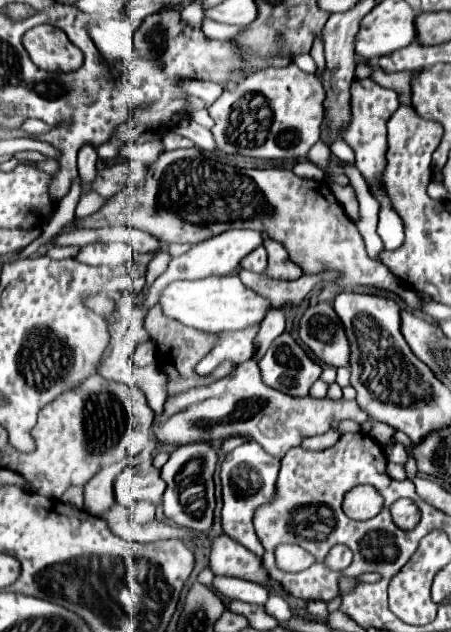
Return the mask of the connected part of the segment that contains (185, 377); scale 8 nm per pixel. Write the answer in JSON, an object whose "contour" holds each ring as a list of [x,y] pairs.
{"contour":[[[153,306],[149,310],[149,314],[145,318],[145,328],[157,344],[157,366],[167,376],[167,396],[187,392],[195,386],[210,385],[229,375],[236,366],[231,362],[226,362],[225,368],[214,375],[200,377],[195,374],[195,364],[207,354],[207,350],[211,350],[211,334],[203,334],[201,330],[195,330],[195,328],[183,326],[179,322],[171,322],[169,318],[163,318],[163,314],[159,314],[159,306]]]}

